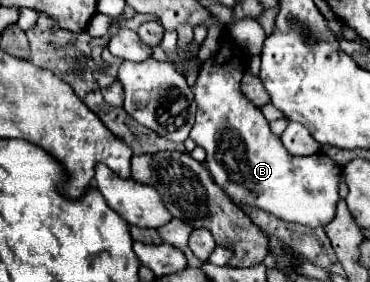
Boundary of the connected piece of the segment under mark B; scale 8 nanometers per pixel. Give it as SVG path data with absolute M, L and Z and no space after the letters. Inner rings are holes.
M221 41L219 51L201 63L193 85L197 119L191 139L207 151L209 173L235 203L259 207L289 223L323 227L335 217L341 167L325 153L307 157L287 153L281 139L271 133L261 109L241 93L245 63L247 55L231 41Z

